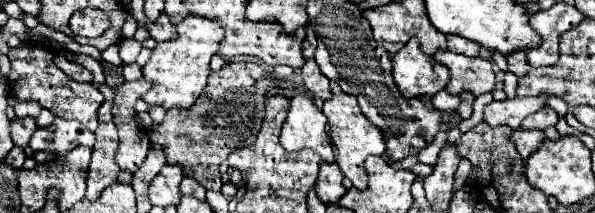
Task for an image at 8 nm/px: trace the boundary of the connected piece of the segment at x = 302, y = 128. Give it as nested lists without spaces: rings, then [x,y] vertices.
[[[296,94],[294,98],[290,98],[288,116],[280,134],[280,144],[284,146],[284,150],[310,148],[326,162],[334,162],[326,122],[326,116],[314,104],[314,98],[310,94]]]

